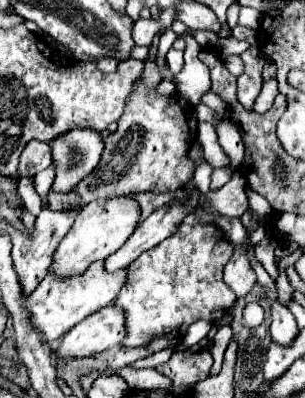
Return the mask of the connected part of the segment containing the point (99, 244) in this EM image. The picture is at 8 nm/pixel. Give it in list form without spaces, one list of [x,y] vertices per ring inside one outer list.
[[[120,196],[112,200],[94,200],[88,206],[84,206],[74,220],[74,226],[70,228],[70,234],[62,238],[58,244],[58,250],[54,252],[54,262],[50,264],[52,274],[56,278],[70,278],[86,272],[86,268],[96,260],[106,260],[110,254],[114,254],[134,232],[138,222],[138,204],[132,198]]]

